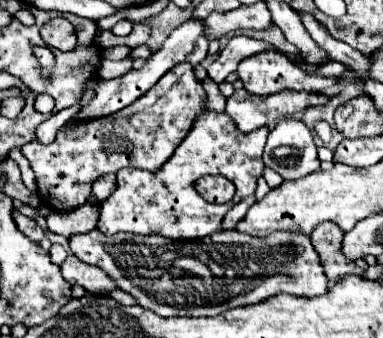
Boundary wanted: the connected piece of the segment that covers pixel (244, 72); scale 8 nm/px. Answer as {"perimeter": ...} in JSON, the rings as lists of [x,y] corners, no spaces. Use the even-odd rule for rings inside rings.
{"perimeter":[[[265,50],[265,52],[259,52],[251,58],[245,58],[239,68],[237,68],[237,74],[239,74],[239,80],[245,84],[245,90],[251,92],[251,94],[261,94],[261,96],[267,96],[267,94],[277,94],[281,90],[305,90],[305,92],[317,92],[317,90],[323,90],[323,88],[329,88],[333,86],[335,82],[339,82],[343,76],[321,76],[321,74],[305,74],[291,58],[287,58],[283,52],[279,50]]]}

